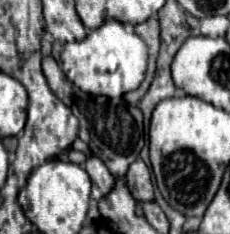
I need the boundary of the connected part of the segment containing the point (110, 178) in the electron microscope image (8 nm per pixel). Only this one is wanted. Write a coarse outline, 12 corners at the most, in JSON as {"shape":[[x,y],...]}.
{"shape":[[96,156],[86,160],[92,200],[100,202],[116,188],[116,176]]}

